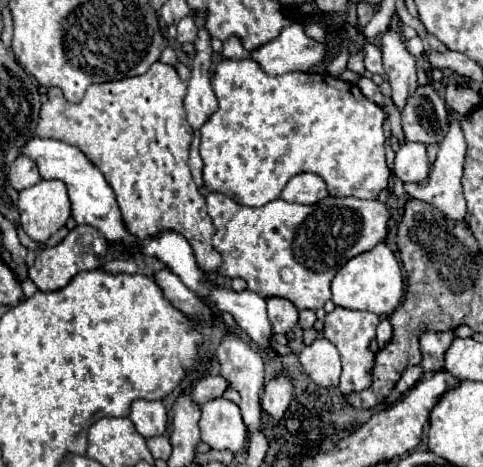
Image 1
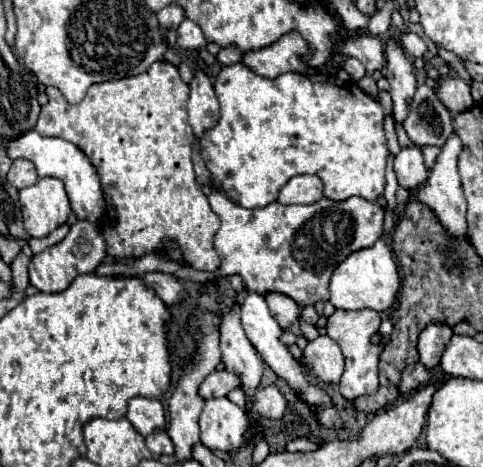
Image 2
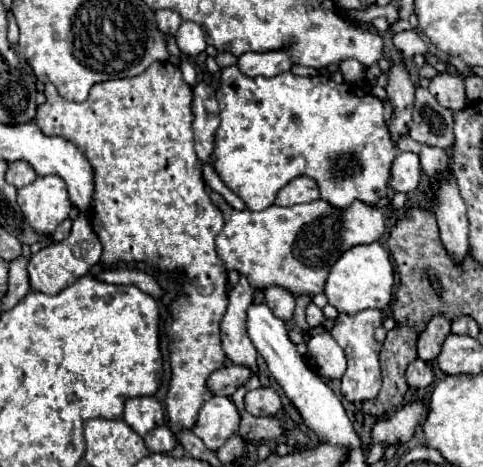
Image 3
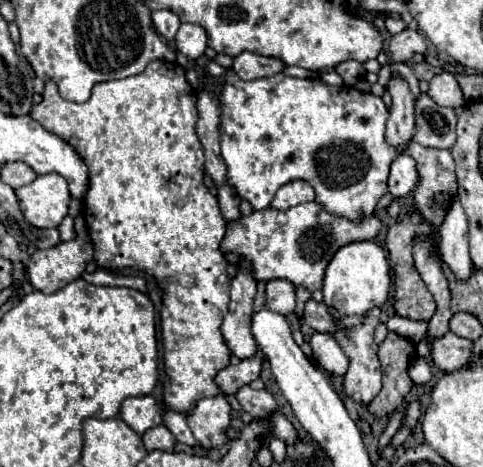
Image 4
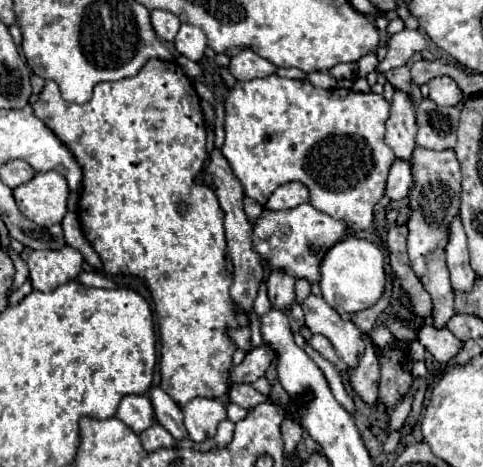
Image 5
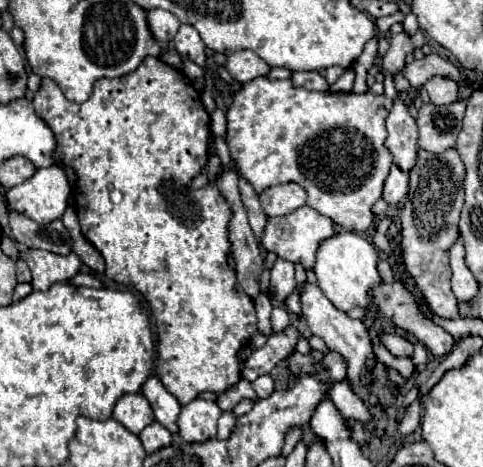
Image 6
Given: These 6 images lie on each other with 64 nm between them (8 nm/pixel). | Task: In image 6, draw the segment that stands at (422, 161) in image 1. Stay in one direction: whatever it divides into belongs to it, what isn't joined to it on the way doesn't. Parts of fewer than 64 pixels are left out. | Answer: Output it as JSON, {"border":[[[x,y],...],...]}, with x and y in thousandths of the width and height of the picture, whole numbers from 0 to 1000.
{"border":[[[812,351],[807,373],[803,373],[803,381],[799,381],[799,394],[795,394],[795,415],[791,415],[791,424],[795,424],[803,437],[820,437],[820,433],[828,433],[841,415],[845,415],[845,368],[836,368],[836,364],[828,364],[820,351]]]}

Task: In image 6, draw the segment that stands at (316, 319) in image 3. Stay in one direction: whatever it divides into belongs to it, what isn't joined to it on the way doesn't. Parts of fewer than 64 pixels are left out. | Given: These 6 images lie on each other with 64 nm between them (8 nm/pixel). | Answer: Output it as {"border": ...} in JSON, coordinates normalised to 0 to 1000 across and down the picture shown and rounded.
{"border":[[[634,608],[629,612],[629,625],[621,634],[625,642],[625,672],[638,690],[638,702],[650,719],[663,719],[683,749],[700,754],[708,762],[708,771],[716,775],[716,788],[720,788],[720,814],[733,818],[733,822],[749,822],[749,827],[762,827],[766,822],[766,805],[754,801],[758,792],[758,767],[770,767],[774,754],[770,754],[770,732],[766,732],[766,715],[762,715],[762,702],[754,698],[749,685],[729,685],[720,681],[712,668],[704,668],[671,630],[658,612],[646,612],[646,608]]]}

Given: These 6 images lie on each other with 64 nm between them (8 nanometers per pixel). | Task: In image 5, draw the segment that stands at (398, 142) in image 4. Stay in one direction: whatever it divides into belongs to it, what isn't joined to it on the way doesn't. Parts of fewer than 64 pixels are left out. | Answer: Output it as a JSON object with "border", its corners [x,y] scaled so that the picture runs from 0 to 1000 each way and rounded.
{"border":[[[816,193],[807,253],[799,261],[799,308],[824,338],[853,338],[853,321],[861,313],[861,248],[849,206],[832,193]]]}

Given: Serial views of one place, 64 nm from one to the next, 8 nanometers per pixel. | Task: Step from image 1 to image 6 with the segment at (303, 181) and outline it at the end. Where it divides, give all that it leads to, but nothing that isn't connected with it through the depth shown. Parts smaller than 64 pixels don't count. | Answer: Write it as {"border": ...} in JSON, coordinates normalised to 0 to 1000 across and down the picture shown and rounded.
{"border":[[[609,390],[563,398],[538,415],[551,463],[588,463],[634,437],[634,411]]]}

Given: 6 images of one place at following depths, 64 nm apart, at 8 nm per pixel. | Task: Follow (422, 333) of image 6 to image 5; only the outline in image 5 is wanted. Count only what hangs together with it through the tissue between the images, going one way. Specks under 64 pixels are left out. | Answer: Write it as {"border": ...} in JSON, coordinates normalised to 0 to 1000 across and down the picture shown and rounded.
{"border":[[[874,698],[865,707],[865,728],[911,784],[923,784],[961,741],[961,732],[948,728],[932,707],[903,707],[899,698]]]}

